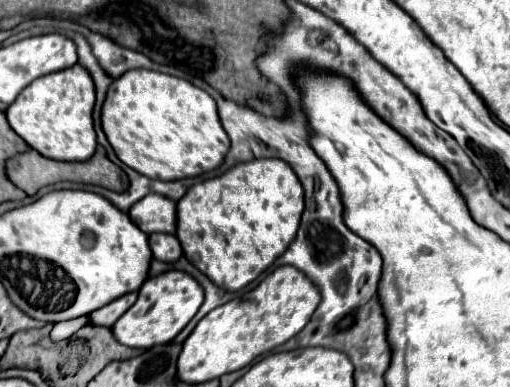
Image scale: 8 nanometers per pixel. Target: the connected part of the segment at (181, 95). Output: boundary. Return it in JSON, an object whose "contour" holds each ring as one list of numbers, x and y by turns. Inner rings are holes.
{"contour":[[147,68,127,70,113,80,103,102,101,124,117,158,153,180,199,176,217,168,229,150,215,100,183,78]]}

